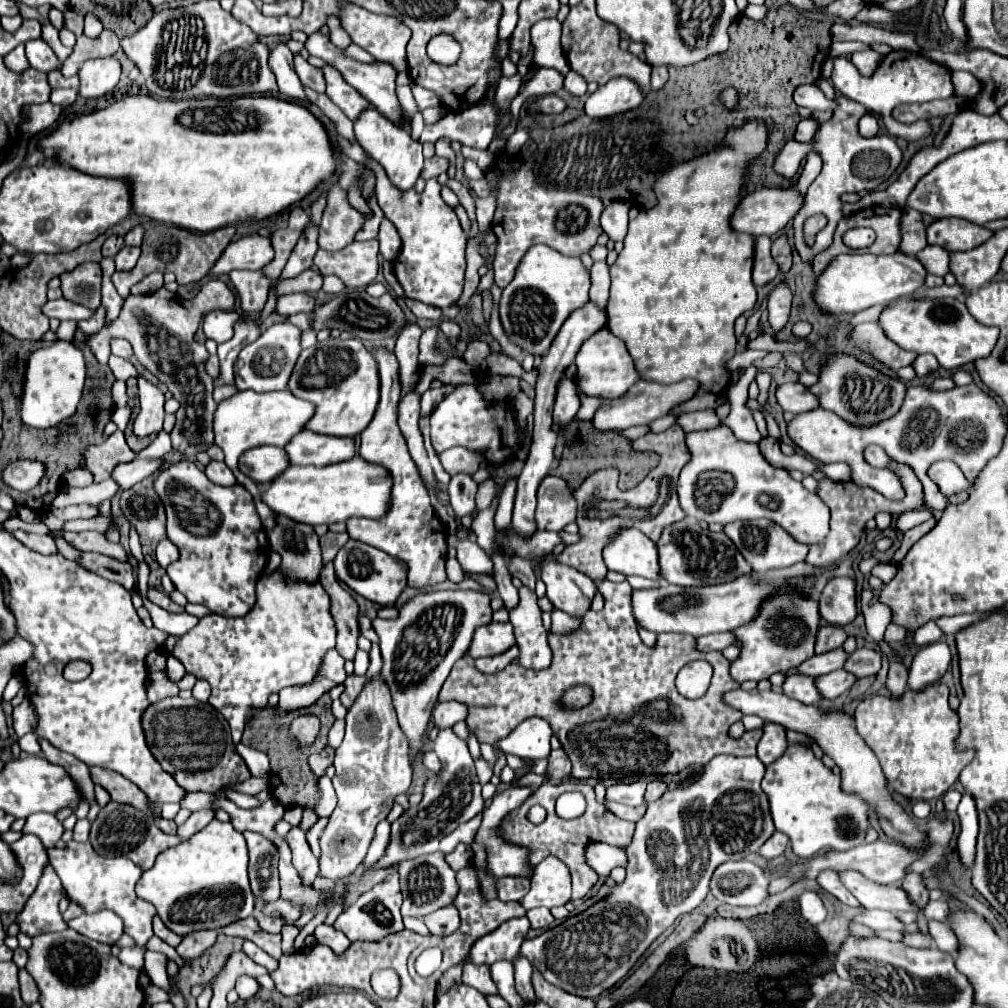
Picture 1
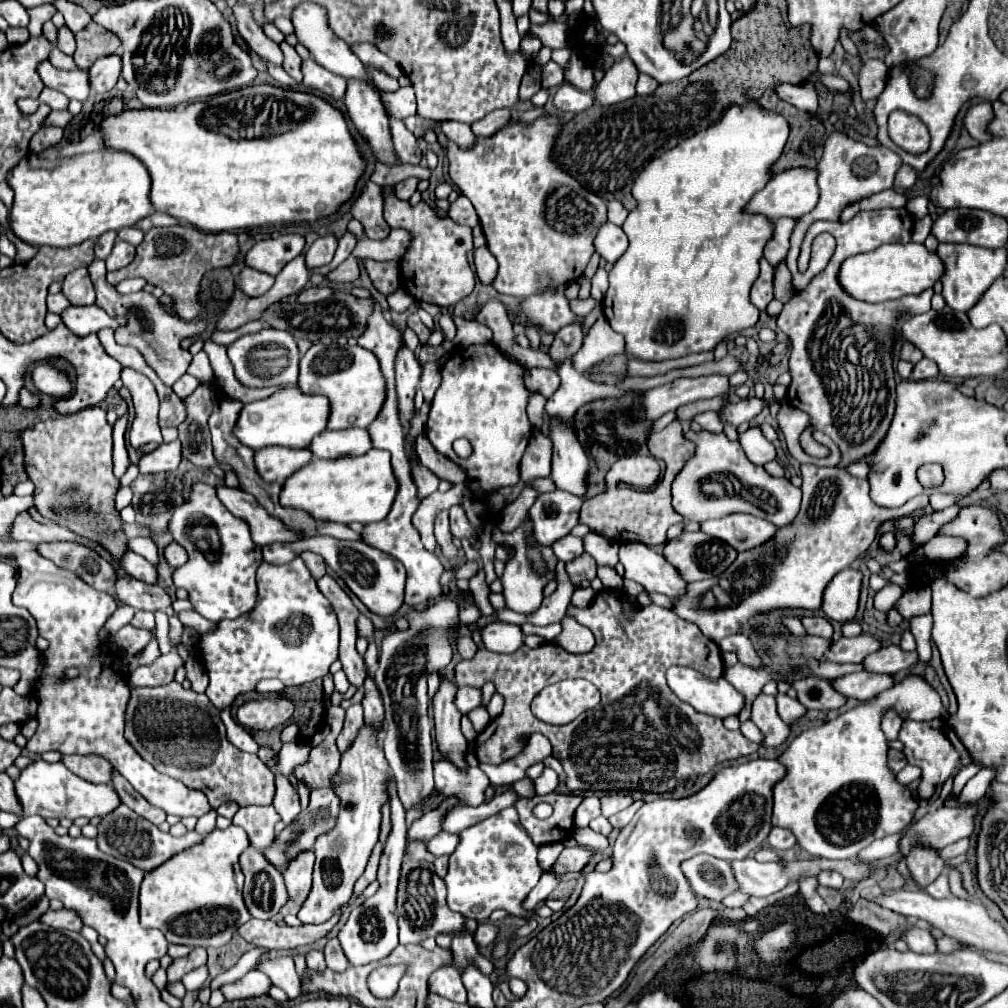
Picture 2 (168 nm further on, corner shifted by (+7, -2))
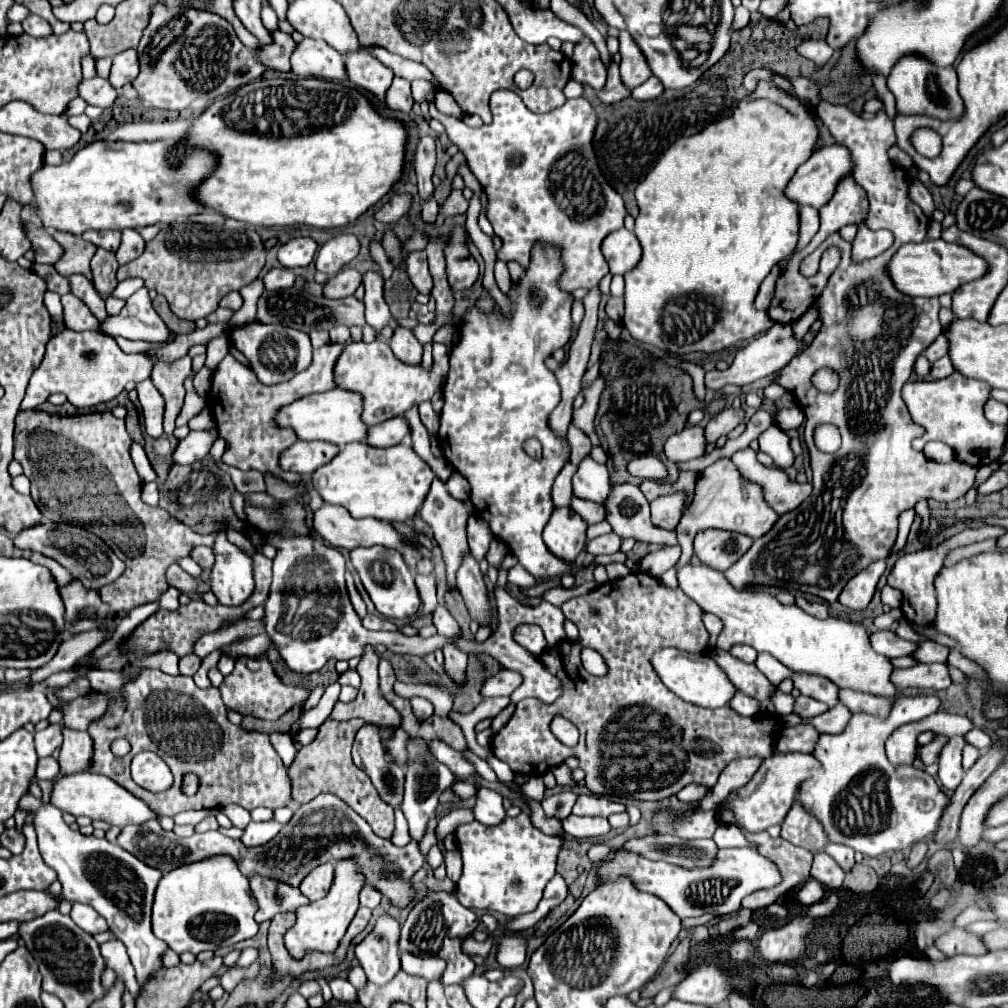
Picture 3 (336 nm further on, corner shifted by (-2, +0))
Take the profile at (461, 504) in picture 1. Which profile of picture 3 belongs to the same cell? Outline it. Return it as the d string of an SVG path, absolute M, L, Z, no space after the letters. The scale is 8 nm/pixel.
M471 515L469 523L467 523L467 539L469 539L471 555L475 557L477 563L481 563L487 557L489 543L493 539L493 533L491 533L489 525L485 525L485 521L481 521L481 517Z

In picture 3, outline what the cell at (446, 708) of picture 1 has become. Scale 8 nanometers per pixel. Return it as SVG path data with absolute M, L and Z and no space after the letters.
M501 671L493 677L489 677L485 683L483 683L483 689L481 689L481 695L483 697L501 697L501 695L511 695L513 689L517 689L517 685L521 685L523 677L521 673L517 671Z

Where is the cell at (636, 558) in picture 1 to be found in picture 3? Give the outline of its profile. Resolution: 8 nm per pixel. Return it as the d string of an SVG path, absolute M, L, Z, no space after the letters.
M685 565L677 573L679 587L701 609L717 615L723 621L723 631L717 637L717 649L729 651L737 643L751 645L759 653L769 653L793 673L821 675L833 681L839 689L853 689L879 697L897 697L901 691L891 683L893 663L879 655L869 645L869 633L861 623L851 623L841 617L817 619L797 605L783 605L773 595L751 589L733 589L721 571L705 565Z

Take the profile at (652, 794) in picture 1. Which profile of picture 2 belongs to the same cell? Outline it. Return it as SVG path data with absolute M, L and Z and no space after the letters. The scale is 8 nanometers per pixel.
M634 801L634 803L632 803L628 809L624 809L622 813L618 813L618 815L614 815L614 817L610 817L608 821L612 823L612 819L614 819L614 823L616 823L616 825L620 825L620 827L616 827L616 829L622 829L624 825L628 825L628 823L632 821L634 813L636 813L636 811L638 811L642 805L644 805L644 801Z

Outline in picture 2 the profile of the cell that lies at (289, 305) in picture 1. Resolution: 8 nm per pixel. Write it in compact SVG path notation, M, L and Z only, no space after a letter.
M306 287L306 289L302 289L300 293L298 293L298 303L318 303L318 301L324 301L326 297L330 297L332 295L332 289L330 287Z

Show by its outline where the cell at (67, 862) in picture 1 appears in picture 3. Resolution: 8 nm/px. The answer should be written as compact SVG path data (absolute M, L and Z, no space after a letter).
M23 795L19 807L35 813L33 823L37 829L41 857L57 871L65 899L87 903L107 919L111 933L127 947L131 963L137 971L137 983L147 983L153 969L161 967L159 955L167 949L167 945L151 931L151 903L161 879L161 871L145 865L117 843L109 843L107 839L97 839L93 835L87 837L69 829L57 807L43 805L33 795Z

